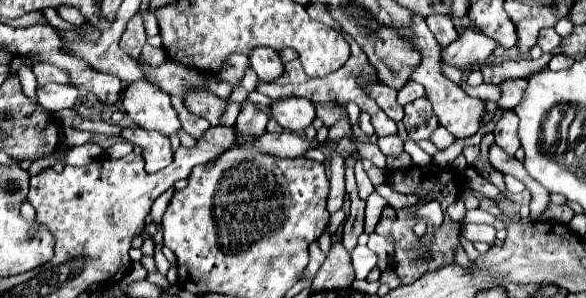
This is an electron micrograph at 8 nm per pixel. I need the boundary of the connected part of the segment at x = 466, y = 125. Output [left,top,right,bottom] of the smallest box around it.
[396,16,486,138]

